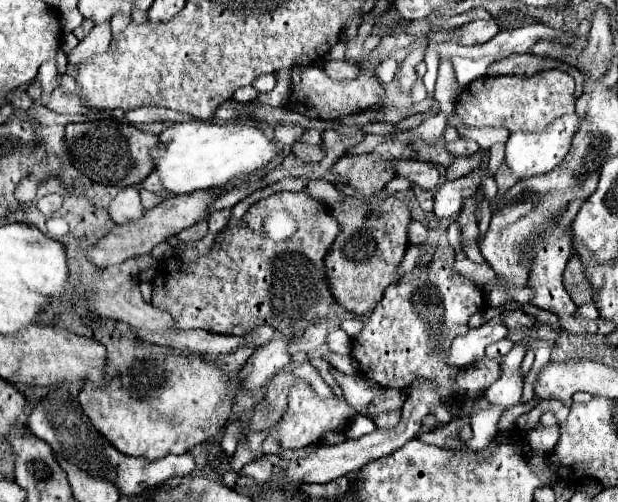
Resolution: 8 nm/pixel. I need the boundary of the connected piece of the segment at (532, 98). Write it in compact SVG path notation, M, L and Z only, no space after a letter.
M551 69L533 77L481 77L473 81L455 103L455 113L469 127L507 127L513 131L543 131L553 119L575 111L575 81L569 73Z

